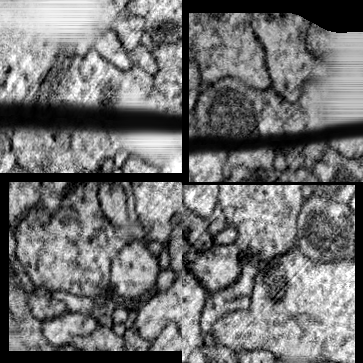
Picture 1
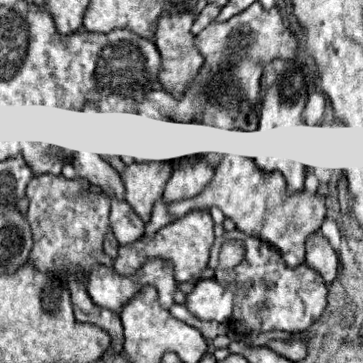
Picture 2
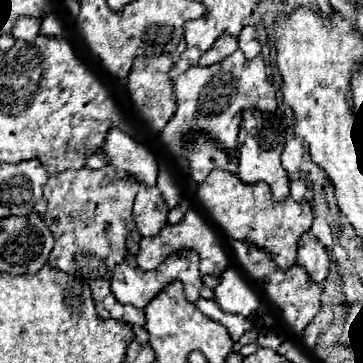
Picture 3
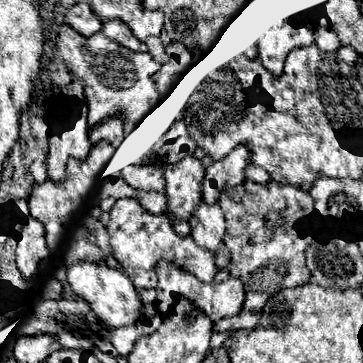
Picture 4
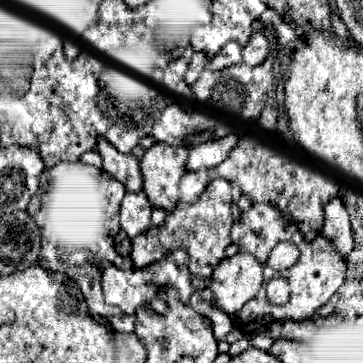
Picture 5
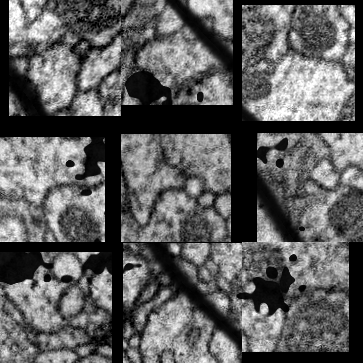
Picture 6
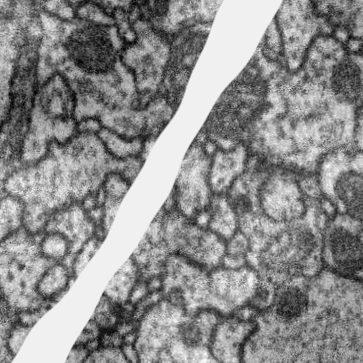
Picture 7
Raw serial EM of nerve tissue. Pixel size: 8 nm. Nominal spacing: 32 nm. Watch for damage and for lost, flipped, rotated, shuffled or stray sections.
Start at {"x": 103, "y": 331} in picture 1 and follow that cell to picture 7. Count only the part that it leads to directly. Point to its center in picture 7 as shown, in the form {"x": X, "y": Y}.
{"x": 101, "y": 362}

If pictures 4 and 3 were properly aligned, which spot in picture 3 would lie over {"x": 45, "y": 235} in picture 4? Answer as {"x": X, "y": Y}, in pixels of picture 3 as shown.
{"x": 298, "y": 247}

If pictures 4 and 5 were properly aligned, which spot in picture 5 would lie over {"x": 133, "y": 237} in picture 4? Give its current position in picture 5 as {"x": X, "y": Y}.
{"x": 207, "y": 226}

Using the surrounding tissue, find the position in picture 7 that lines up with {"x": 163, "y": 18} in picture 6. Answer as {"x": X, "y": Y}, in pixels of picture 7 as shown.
{"x": 27, "y": 145}

